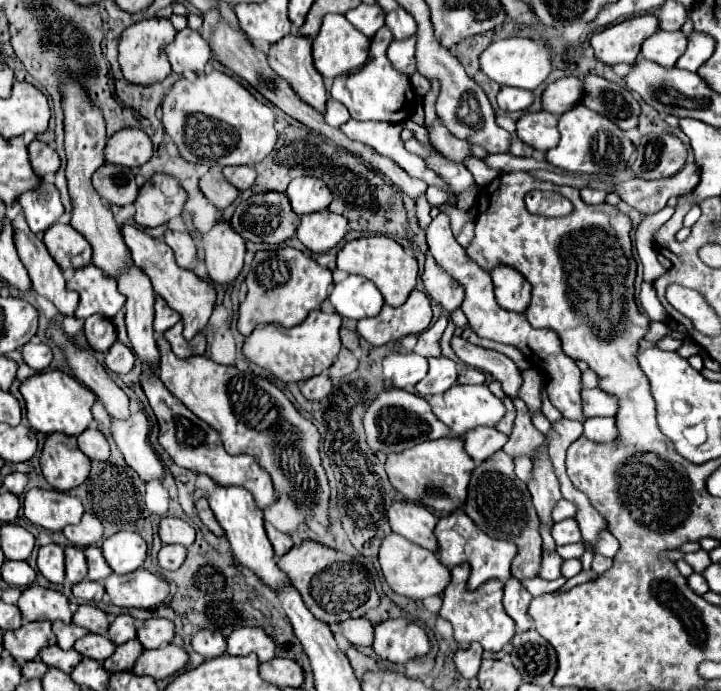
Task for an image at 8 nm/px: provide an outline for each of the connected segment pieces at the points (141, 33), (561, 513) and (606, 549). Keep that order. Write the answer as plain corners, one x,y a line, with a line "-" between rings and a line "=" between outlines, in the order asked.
158,17
144,19
144,21
128,27
122,33
120,45
118,45
118,51
120,51
118,61
120,61
120,69
126,77
126,81
136,83
136,85
154,85
154,83
164,81
172,73
164,47
174,41
174,35
176,35
176,29
172,27
172,23
168,19
158,19
=
560,499
552,511
552,519
554,521
562,521
562,519
568,519
568,517
575,517
577,512
576,505
572,505
570,501
566,499
=
604,531
604,533
600,533
600,539
596,543
596,551
606,557
614,557
618,551
618,541
608,531

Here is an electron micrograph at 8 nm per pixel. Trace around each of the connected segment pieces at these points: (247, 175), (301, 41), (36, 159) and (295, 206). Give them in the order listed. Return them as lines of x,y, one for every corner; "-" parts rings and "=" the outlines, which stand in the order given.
224,167
222,173
224,173
226,181
232,183
238,191
250,189
254,185
254,179
256,179
254,167
=
288,35
270,47
268,61
270,67
292,85
302,101
320,113
326,111
328,93
324,87
324,77
312,61
312,39
=
32,141
28,145
28,153
30,153
30,163
32,163
32,169
38,177
44,177
48,173
56,173
58,167
60,167
60,157
58,153
48,147
46,143
42,141
=
298,177
288,185
286,191
292,211
296,215
308,215
322,209
328,209
332,203
332,193
324,181
316,177

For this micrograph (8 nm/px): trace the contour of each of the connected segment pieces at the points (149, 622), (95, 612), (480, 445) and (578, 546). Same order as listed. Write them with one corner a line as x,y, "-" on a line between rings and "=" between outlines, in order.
146,619
138,629
138,641
144,649
158,649
160,645
170,643
174,637
174,623
168,619
=
88,603
78,607
78,611
72,617
72,623
88,629
90,633
98,633
98,635
106,635
108,633
106,613
100,611
98,607
94,607
94,605
88,605
=
480,427
480,429
472,429
472,433
464,435
464,447
466,447
464,451
476,463
482,463
492,453
502,449
506,441
508,441
508,435
496,431
494,427
=
570,543
570,545
562,545
562,547
556,547
556,553
562,557
562,559
572,559
572,557
580,557
584,553
584,545
582,543

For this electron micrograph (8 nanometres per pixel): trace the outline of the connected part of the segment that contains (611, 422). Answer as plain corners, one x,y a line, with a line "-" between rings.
594,417
584,423
584,437
596,443
612,443
616,441
618,429
614,417

